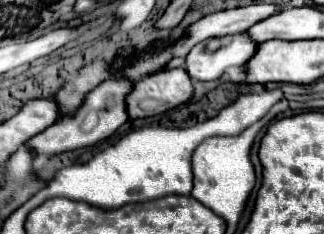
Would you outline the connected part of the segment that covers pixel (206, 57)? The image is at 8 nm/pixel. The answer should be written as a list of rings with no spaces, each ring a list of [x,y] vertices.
[[[248,33],[200,41],[186,55],[186,71],[198,81],[220,79],[228,67],[244,67],[256,55],[258,45]]]

